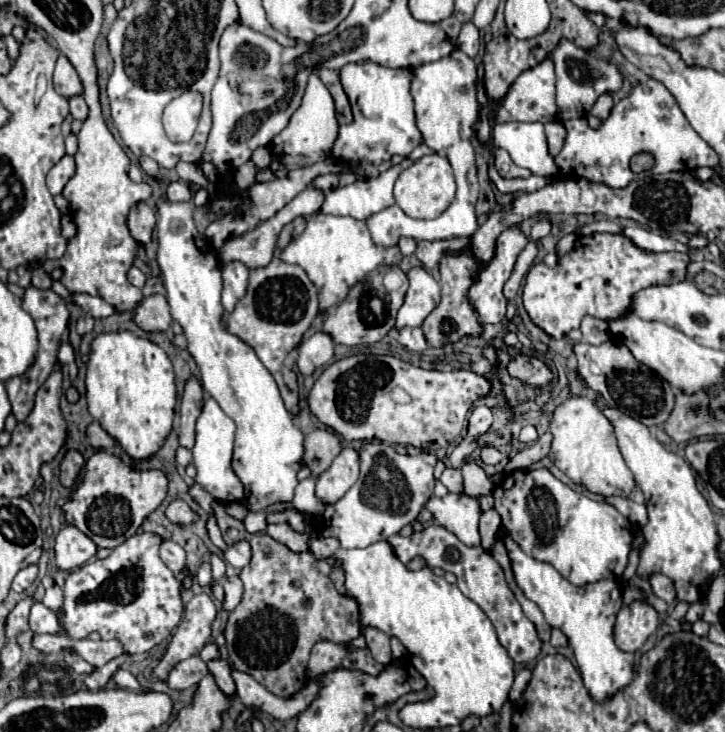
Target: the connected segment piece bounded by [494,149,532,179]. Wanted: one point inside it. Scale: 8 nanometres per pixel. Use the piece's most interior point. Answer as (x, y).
(504, 165)

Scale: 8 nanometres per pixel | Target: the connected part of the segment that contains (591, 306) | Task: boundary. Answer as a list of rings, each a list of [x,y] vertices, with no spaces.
[[[594,233],[580,235],[574,249],[568,251],[554,269],[544,263],[532,265],[524,285],[524,307],[532,321],[554,339],[560,339],[580,327],[584,315],[602,321],[618,319],[630,313],[632,297],[652,285],[670,285],[686,279],[690,257],[686,253],[650,253],[636,247],[626,235]]]

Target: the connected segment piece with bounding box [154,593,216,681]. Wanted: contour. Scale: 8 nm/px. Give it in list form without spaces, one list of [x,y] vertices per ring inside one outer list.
[[[206,593],[194,595],[186,607],[184,607],[184,617],[172,635],[172,641],[154,667],[154,675],[162,681],[168,679],[168,673],[172,667],[192,655],[198,655],[200,649],[208,643],[210,633],[212,633],[212,621],[216,619],[216,607],[212,599]]]

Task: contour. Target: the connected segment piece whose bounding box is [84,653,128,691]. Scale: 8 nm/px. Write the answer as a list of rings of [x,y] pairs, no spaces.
[[[122,653],[120,657],[108,661],[104,667],[94,669],[94,673],[90,673],[90,675],[84,677],[84,685],[86,685],[90,691],[98,691],[98,689],[102,689],[102,687],[108,683],[108,679],[116,673],[116,669],[118,669],[126,659],[128,659],[128,653]]]

